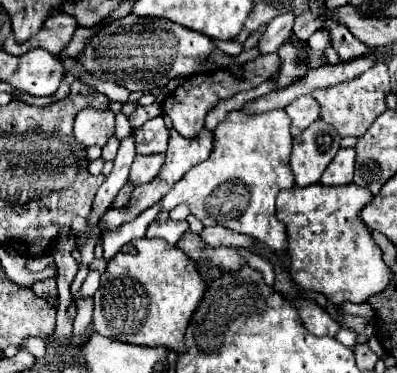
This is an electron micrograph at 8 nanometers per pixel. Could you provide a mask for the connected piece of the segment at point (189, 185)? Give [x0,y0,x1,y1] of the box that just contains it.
[102,110,294,258]

